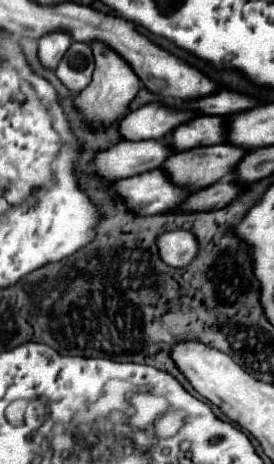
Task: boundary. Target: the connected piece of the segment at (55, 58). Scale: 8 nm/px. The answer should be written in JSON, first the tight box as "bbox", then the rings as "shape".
{"bbox":[37,32,71,70],"shape":[[[53,32],[53,34],[47,34],[39,40],[39,50],[37,50],[37,56],[39,56],[39,62],[49,68],[49,70],[55,70],[55,66],[61,62],[63,54],[67,52],[71,44],[71,38],[69,34],[65,32]]]}

